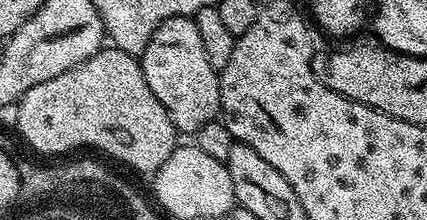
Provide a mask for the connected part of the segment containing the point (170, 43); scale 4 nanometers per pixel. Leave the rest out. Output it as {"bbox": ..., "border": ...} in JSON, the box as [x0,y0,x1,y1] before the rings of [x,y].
{"bbox":[140,16,221,134],"border":[[[193,16],[167,18],[151,34],[140,57],[141,69],[147,78],[147,86],[167,110],[178,133],[195,134],[207,122],[218,119],[221,111],[221,77],[203,51],[199,38],[199,26]]]}

